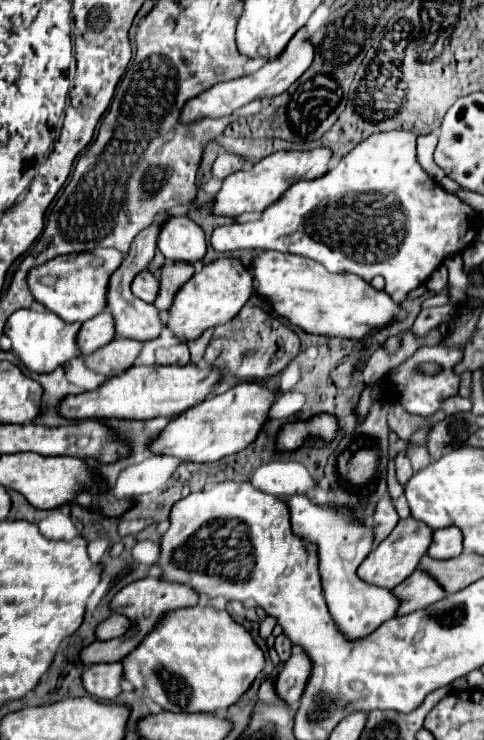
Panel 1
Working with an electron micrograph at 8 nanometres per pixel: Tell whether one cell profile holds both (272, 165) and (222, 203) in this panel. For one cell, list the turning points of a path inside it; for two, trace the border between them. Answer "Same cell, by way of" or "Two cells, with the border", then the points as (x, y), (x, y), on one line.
Same cell, by way of (270, 175)

